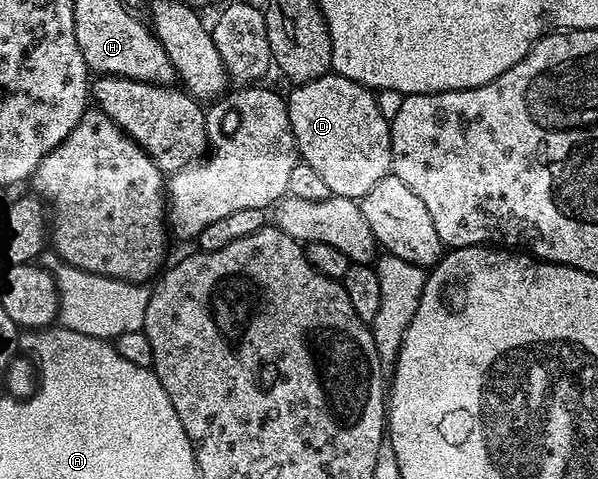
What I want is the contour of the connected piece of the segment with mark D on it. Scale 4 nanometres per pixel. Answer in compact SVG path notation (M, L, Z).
M330 71L325 77L302 83L291 91L293 93L289 92L286 100L299 160L314 167L314 172L325 181L326 187L330 187L332 196L362 198L366 195L366 191L370 191L370 187L374 187L374 183L378 183L378 179L391 174L390 131L392 126L386 118L382 117L382 112L378 111L376 93L373 90Z

